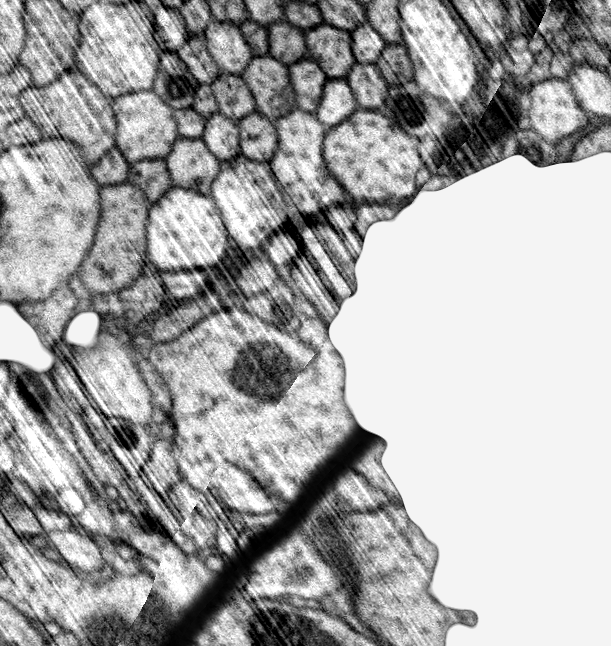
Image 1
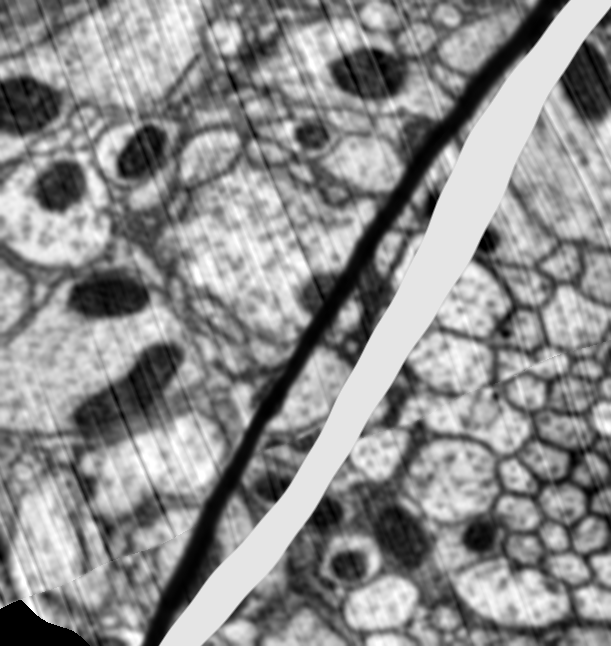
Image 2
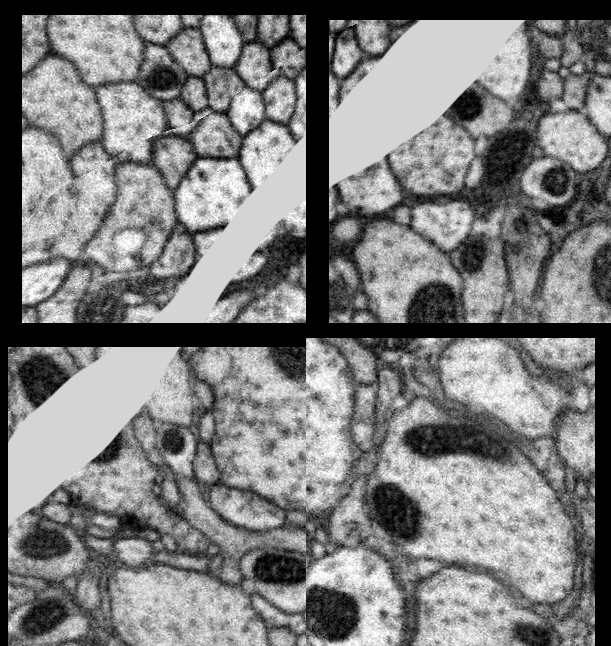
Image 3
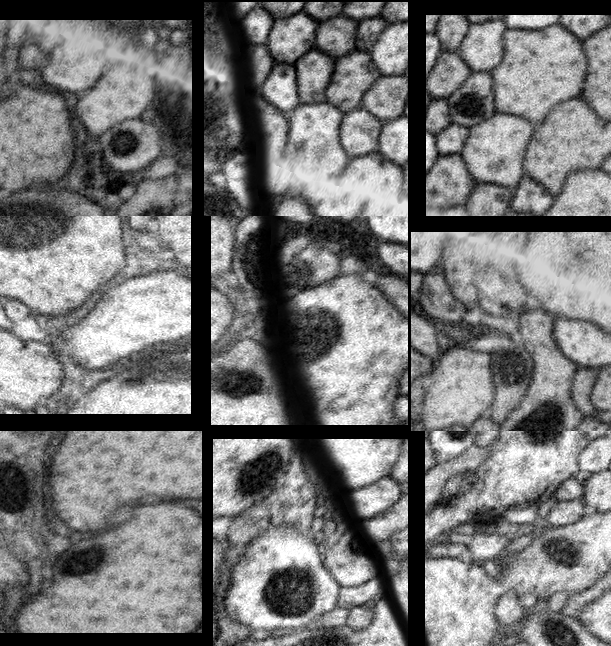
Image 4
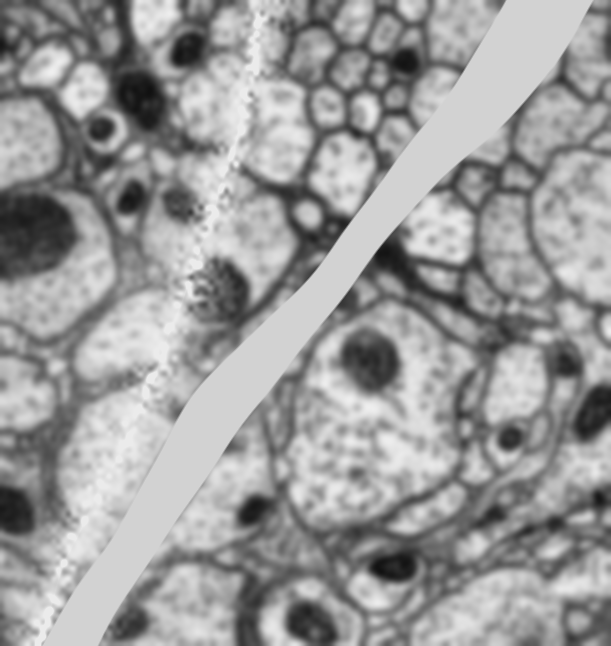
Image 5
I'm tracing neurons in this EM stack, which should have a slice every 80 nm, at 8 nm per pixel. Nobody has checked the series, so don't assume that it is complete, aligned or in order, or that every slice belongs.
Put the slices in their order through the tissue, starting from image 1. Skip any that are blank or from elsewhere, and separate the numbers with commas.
1, 5, 4, 3, 2

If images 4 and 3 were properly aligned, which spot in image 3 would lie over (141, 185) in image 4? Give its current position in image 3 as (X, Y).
(533, 216)

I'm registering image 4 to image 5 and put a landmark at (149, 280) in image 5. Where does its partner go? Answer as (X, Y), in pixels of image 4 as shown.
(163, 263)

